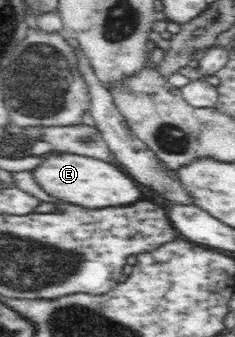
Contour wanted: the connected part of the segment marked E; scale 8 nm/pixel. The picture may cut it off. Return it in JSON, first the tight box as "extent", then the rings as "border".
{"extent":[32,152,140,209],"border":[[[50,152],[49,156],[44,157],[32,170],[34,170],[32,177],[44,192],[64,202],[86,206],[88,209],[126,206],[128,202],[134,202],[136,198],[140,198],[140,190],[136,188],[132,177],[128,177],[112,163],[102,159],[72,153]]]}

